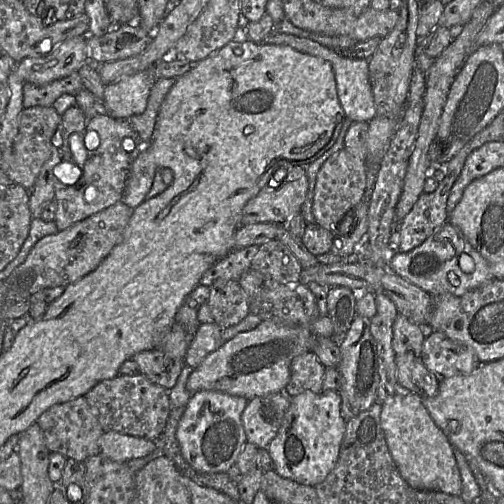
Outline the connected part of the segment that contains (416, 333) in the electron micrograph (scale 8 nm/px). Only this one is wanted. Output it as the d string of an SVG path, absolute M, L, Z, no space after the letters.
M398 314L393 323L392 348L395 355L413 351L421 355L427 328L417 325L405 316Z

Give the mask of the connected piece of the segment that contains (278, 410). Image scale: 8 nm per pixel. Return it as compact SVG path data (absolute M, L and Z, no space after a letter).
M285 392L249 399L241 416L247 441L259 449L268 449L289 405L290 397Z

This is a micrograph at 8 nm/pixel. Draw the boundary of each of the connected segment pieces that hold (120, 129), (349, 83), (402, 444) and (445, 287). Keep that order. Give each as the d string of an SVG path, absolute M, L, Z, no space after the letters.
M99 112L87 120L86 132L88 131L98 134L99 145L95 149L88 149L86 161L80 168L81 176L76 183L67 184L60 181L55 189L57 210L54 221L59 231L123 201L132 163L139 154L137 148L126 150L123 146L126 138L133 139L136 146L140 142L138 133L128 119L117 119L106 112Z
M271 32L262 43L287 45L301 53L320 57L330 62L335 74L337 95L346 118L351 119L353 122L369 122L376 116L376 107L369 79L369 60L350 58L313 40L286 33Z
M396 392L381 406L381 429L391 457L404 481L417 490L438 490L460 496L462 482L452 445L433 421L422 403L422 397L412 392Z
M449 221L436 228L421 245L409 252L393 252L389 256L388 267L431 296L443 293L461 296L494 278L487 261Z

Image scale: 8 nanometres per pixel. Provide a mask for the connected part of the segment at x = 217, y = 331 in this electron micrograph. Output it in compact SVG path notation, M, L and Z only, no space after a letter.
M215 322L200 324L189 345L184 363L193 369L201 364L205 357L217 350L223 343L222 329Z

